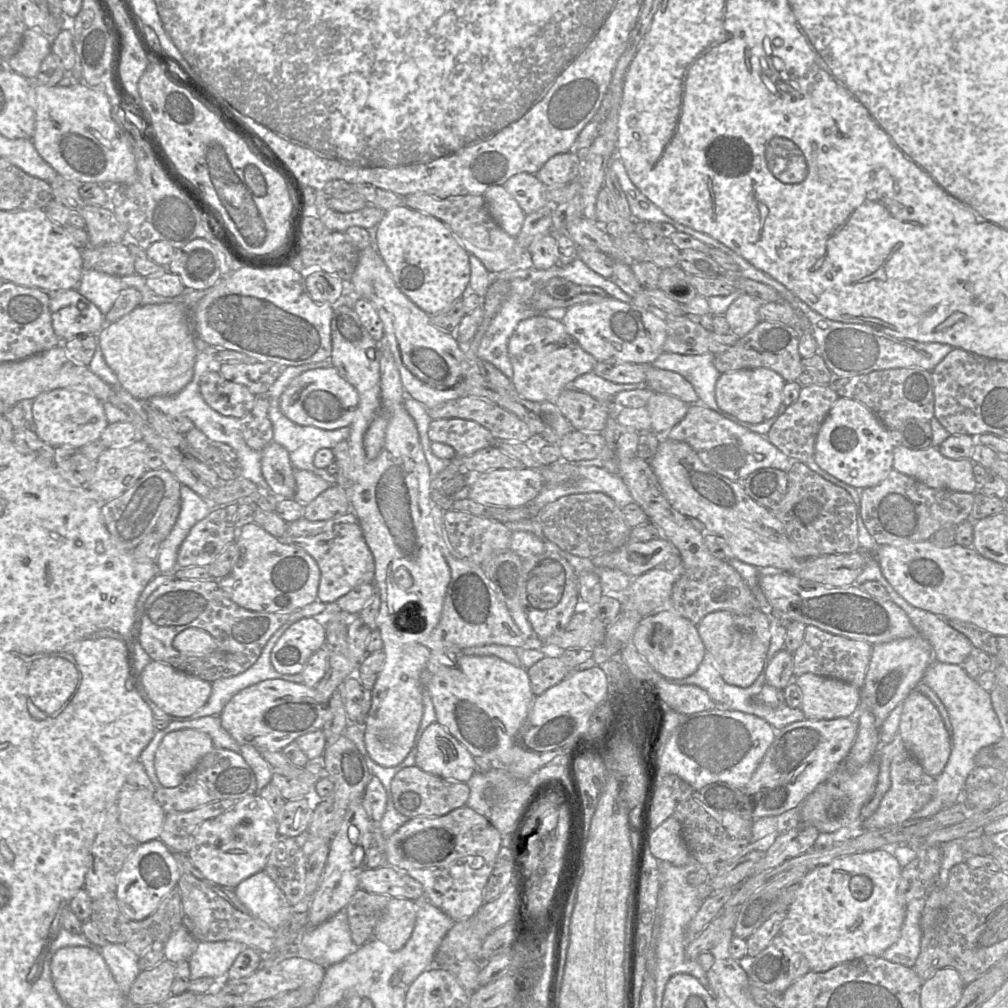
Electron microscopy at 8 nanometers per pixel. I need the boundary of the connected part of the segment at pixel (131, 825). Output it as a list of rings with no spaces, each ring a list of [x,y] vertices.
[[[124,785],[117,805],[123,830],[139,844],[160,837],[166,813],[156,801],[154,792]]]

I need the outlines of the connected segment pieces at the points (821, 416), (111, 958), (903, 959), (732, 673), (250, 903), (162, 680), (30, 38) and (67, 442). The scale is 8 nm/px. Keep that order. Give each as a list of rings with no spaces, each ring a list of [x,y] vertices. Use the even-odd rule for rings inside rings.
[[[813,384],[802,386],[798,399],[787,406],[771,426],[767,439],[791,459],[803,463],[810,459],[814,460],[818,432],[838,398],[839,395],[832,385]]]
[[[107,943],[97,950],[107,964],[121,993],[126,997],[131,985],[140,973],[139,957],[124,944]]]
[[[919,898],[906,905],[905,920],[898,940],[882,953],[882,958],[907,967],[915,964],[921,948],[920,919],[925,903],[925,898]]]
[[[762,610],[749,615],[736,615],[716,611],[706,615],[698,624],[698,633],[705,646],[718,663],[723,680],[738,687],[751,686],[761,673],[771,641],[770,617]]]
[[[265,871],[244,879],[234,890],[238,900],[252,916],[273,929],[278,928],[293,913],[284,893]]]
[[[154,660],[149,662],[141,672],[140,684],[159,708],[174,717],[187,717],[197,712],[208,701],[212,689],[210,682]]]
[[[27,28],[19,50],[8,59],[10,67],[34,81],[44,58],[51,53],[51,39],[36,29]]]
[[[56,388],[43,392],[33,399],[34,432],[45,443],[53,446],[80,448],[100,439],[109,422],[103,402],[93,394],[71,388]]]

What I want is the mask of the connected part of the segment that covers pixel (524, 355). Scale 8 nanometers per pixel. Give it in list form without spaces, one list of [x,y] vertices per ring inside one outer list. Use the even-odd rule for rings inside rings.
[[[543,314],[522,320],[518,323],[508,341],[508,356],[513,368],[511,379],[518,395],[529,401],[552,402],[576,378],[593,371],[597,360],[587,352],[568,334],[562,321],[546,317]]]

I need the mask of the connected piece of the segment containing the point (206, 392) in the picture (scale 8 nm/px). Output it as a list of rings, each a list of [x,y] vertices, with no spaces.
[[[210,370],[201,377],[200,393],[211,408],[236,418],[249,413],[258,398],[246,386],[226,380],[217,370]]]

